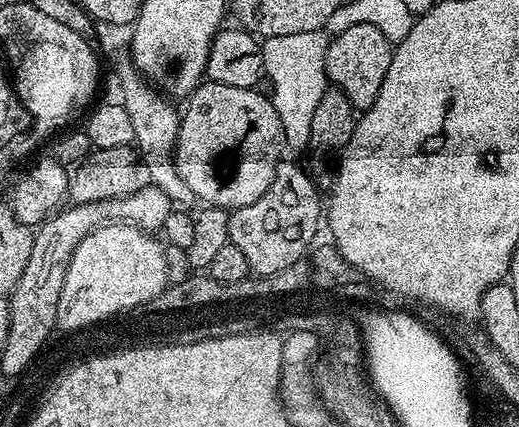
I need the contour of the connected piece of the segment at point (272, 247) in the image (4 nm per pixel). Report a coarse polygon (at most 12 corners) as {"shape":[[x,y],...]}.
{"shape":[[282,163],[230,212],[229,244],[266,278],[309,252],[323,201]]}

